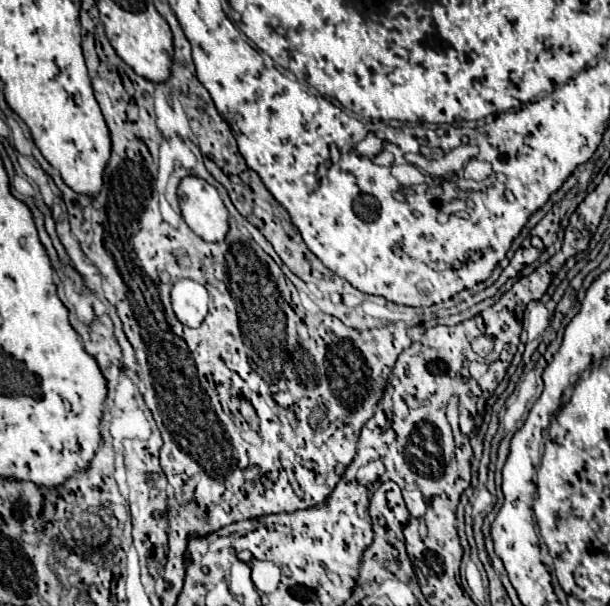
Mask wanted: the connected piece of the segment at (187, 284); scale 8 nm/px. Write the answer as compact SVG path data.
M181 279L173 285L171 303L173 303L175 315L183 325L199 327L207 315L209 295L201 283L191 279Z

